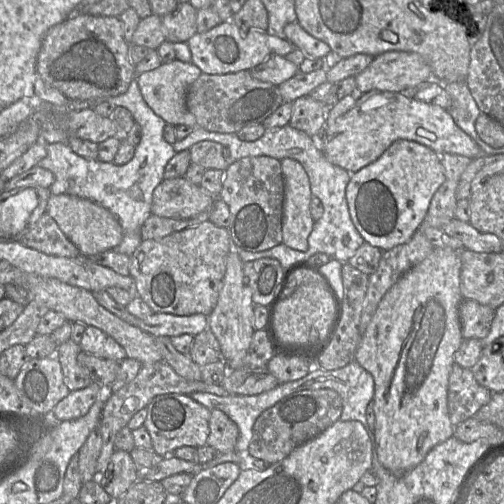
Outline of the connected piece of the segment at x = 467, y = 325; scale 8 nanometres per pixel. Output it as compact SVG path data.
M463 299L459 306L459 317L464 339L483 339L491 329L495 309L475 300Z

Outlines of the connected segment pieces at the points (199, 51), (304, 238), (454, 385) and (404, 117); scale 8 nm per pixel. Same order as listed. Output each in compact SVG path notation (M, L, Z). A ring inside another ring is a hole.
M222 21L207 32L197 32L187 44L192 53L192 63L203 73L227 74L251 70L272 55L286 56L296 47L286 38L270 34L267 30L240 28L230 21Z
M281 160L284 176L282 212L283 243L298 251L308 249L308 237L315 223L310 211L312 198L309 176L300 162Z
M454 364L448 384L448 411L453 426L457 426L489 403L493 395L477 382L473 371Z
M411 92L357 93L355 106L332 124L326 124L319 138L320 148L327 159L350 173L355 173L376 161L398 139L416 141L439 155L451 153L471 159L484 155L481 147L456 125L448 110L420 101L409 93Z

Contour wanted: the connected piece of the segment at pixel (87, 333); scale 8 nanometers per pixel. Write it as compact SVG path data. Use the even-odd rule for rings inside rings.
M87 326L83 333L81 350L104 359L121 362L127 358L125 349L112 337L94 326Z

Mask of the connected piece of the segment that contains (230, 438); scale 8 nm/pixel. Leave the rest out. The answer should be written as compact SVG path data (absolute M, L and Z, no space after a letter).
M218 409L210 411L209 436L206 445L214 448L221 454L235 452L239 438L237 424Z

